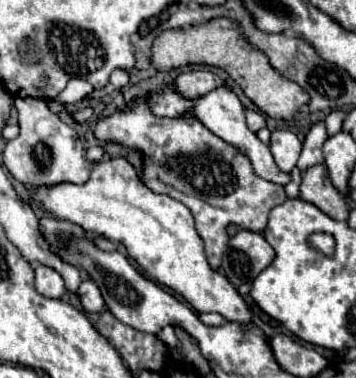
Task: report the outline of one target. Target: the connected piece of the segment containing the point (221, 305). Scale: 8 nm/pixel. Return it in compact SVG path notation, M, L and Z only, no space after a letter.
M125 157L95 163L89 181L83 185L35 185L29 187L29 195L45 213L73 221L85 231L123 243L127 253L139 263L149 279L171 287L175 293L185 297L197 313L219 313L227 321L235 321L243 327L253 325L249 307L237 289L219 271L209 267L191 211L169 195L153 193Z

